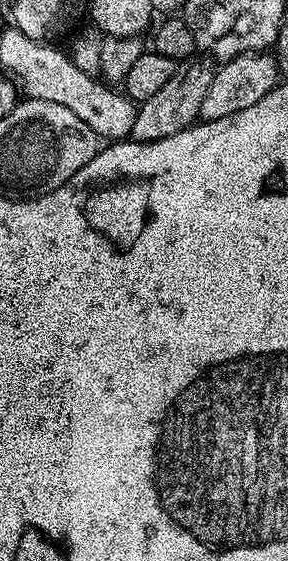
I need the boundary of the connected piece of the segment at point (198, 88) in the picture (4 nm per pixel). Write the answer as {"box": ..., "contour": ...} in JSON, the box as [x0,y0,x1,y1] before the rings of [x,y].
{"box":[129,56,214,142],"contour":[[[193,56],[182,61],[177,67],[175,76],[167,80],[167,85],[160,92],[155,92],[151,100],[138,105],[135,124],[131,124],[129,138],[134,142],[163,140],[167,136],[175,136],[175,132],[183,132],[187,127],[194,125],[201,117],[203,100],[211,88],[214,69],[214,63],[205,56]]]}

